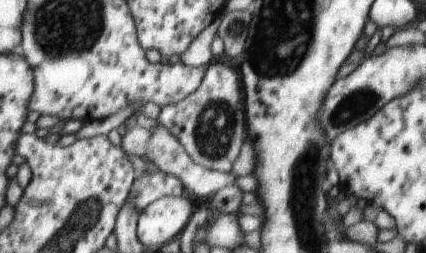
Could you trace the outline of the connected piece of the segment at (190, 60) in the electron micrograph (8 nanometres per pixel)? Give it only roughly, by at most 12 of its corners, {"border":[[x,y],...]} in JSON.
{"border":[[219,17],[187,45],[183,65],[205,68],[212,58],[209,47],[216,37]]}

